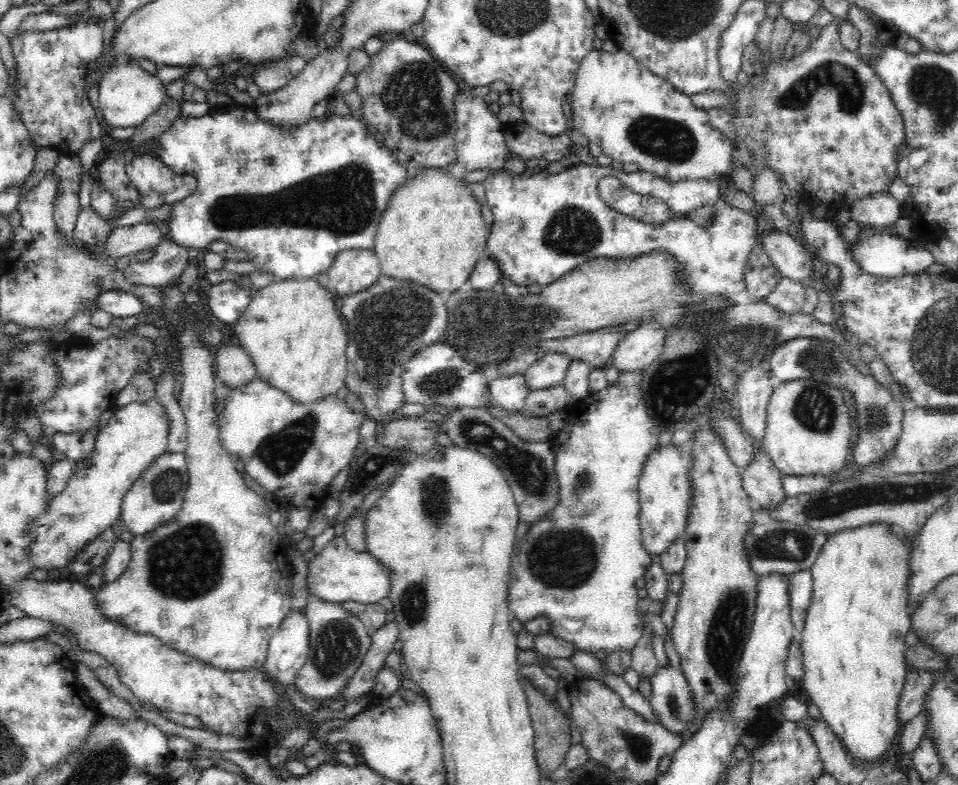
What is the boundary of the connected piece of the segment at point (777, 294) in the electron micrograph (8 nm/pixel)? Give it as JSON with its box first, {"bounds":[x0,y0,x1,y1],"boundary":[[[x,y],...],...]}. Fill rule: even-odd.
{"bounds":[764,276,806,314],"boundary":[[[781,276],[764,302],[776,306],[782,314],[792,314],[803,313],[806,300],[805,286],[800,281]]]}

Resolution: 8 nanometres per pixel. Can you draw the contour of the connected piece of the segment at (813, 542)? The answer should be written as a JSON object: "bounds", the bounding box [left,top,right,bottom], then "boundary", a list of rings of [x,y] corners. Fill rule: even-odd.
{"bounds":[746,520,828,577],"boundary":[[[772,520],[767,524],[752,522],[746,536],[746,551],[751,568],[754,569],[758,577],[770,573],[788,575],[798,572],[798,570],[808,570],[820,554],[828,536],[826,532],[818,532],[808,525],[798,526]]]}

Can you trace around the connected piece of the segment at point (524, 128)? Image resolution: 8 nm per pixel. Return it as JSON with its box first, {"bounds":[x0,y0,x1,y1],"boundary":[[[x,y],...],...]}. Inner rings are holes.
{"bounds":[504,122,574,163],"boundary":[[[516,122],[504,125],[504,138],[512,152],[529,159],[545,158],[551,163],[564,160],[571,152],[574,143],[570,141],[568,132],[550,136],[536,130],[526,122]]]}

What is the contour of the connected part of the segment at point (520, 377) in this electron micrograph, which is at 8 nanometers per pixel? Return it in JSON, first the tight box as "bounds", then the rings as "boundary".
{"bounds":[487,373,530,412],"boundary":[[[520,373],[498,375],[487,382],[487,385],[490,388],[493,402],[508,412],[522,411],[526,398],[530,394],[524,375]]]}

